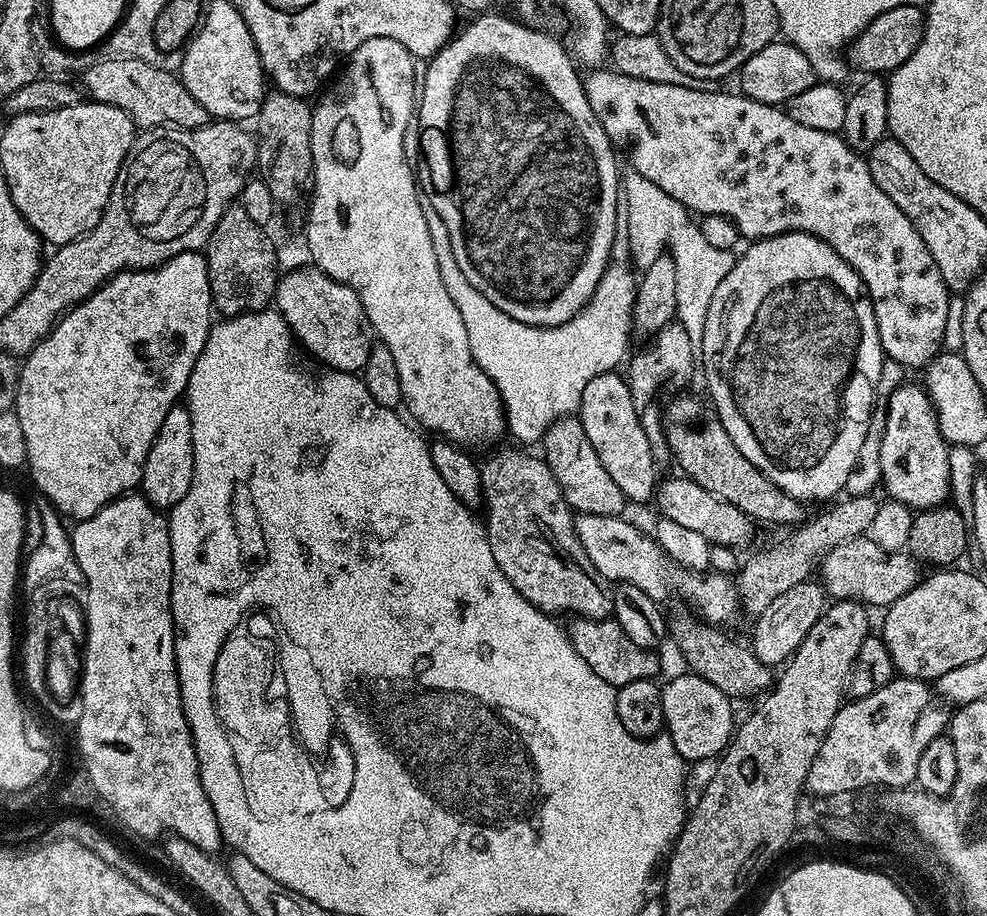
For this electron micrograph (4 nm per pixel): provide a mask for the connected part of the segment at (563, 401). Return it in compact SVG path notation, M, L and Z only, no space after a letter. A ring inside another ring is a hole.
M623 190L617 191L616 210L620 215L617 215L614 226L614 242L610 246L608 265L590 302L574 318L570 318L570 322L562 322L558 326L549 328L530 326L510 318L510 314L498 310L498 306L494 306L494 302L490 302L490 298L486 298L482 290L474 290L466 274L458 270L458 262L450 246L450 234L446 234L446 226L442 218L438 218L438 210L430 206L430 198L426 198L423 194L418 198L418 206L422 206L424 211L426 227L430 230L430 242L434 242L434 258L438 258L438 274L442 274L442 286L446 286L446 294L450 294L454 306L458 306L458 314L462 314L462 322L466 322L466 338L470 338L470 350L474 354L474 362L494 382L504 403L507 431L520 436L521 442L519 443L524 446L532 446L528 444L534 443L535 440L536 443L543 441L548 428L556 420L571 417L579 409L582 402L582 390L586 390L586 382L590 382L590 378L598 378L598 374L606 374L619 369L629 355L628 339L634 336L632 311L634 310L638 272L632 266L632 255L630 254L630 234L627 217L624 215L626 194Z

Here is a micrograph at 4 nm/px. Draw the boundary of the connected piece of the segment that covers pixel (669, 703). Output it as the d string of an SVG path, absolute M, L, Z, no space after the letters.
M695 674L683 675L674 677L660 690L666 735L674 742L674 750L678 750L678 754L686 762L712 759L715 761L728 747L728 742L734 735L734 701L732 697L722 694L718 686L706 682L706 678Z

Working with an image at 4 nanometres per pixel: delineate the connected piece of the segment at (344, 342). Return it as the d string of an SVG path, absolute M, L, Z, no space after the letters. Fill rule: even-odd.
M307 266L285 271L279 277L274 297L275 311L288 324L288 331L297 341L304 343L304 348L312 356L317 356L333 372L363 373L366 358L370 358L370 350L374 343L372 323L358 298L358 294L350 286L330 278L323 270L315 266Z

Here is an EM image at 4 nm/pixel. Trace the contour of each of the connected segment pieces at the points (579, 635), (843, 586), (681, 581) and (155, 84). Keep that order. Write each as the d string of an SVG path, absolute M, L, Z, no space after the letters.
M576 618L571 621L572 625L567 625L566 631L574 650L582 654L582 662L602 678L602 682L610 682L615 689L626 686L626 682L638 682L639 680L651 680L660 668L660 660L656 657L655 651L634 646L630 638L626 638L626 630L615 620L585 620Z
M867 535L855 540L843 540L834 545L821 559L818 576L824 585L825 593L833 601L859 600L873 609L887 610L902 594L914 590L922 579L921 565L915 556L904 550L889 550L885 545L876 544Z
M582 513L575 517L576 533L586 550L586 558L594 562L598 574L610 582L638 586L650 599L664 602L667 596L685 596L701 620L717 626L728 626L737 615L741 615L740 593L731 575L709 570L705 573L691 572L675 564L667 556L651 535L635 528L623 515L603 516L602 514Z
M118 58L117 60L102 60L98 66L90 66L82 74L82 88L88 92L93 101L98 104L109 104L127 112L137 129L150 128L203 128L209 123L210 117L206 106L186 90L179 75L168 72L165 68L150 66L146 62L138 62L134 58Z

